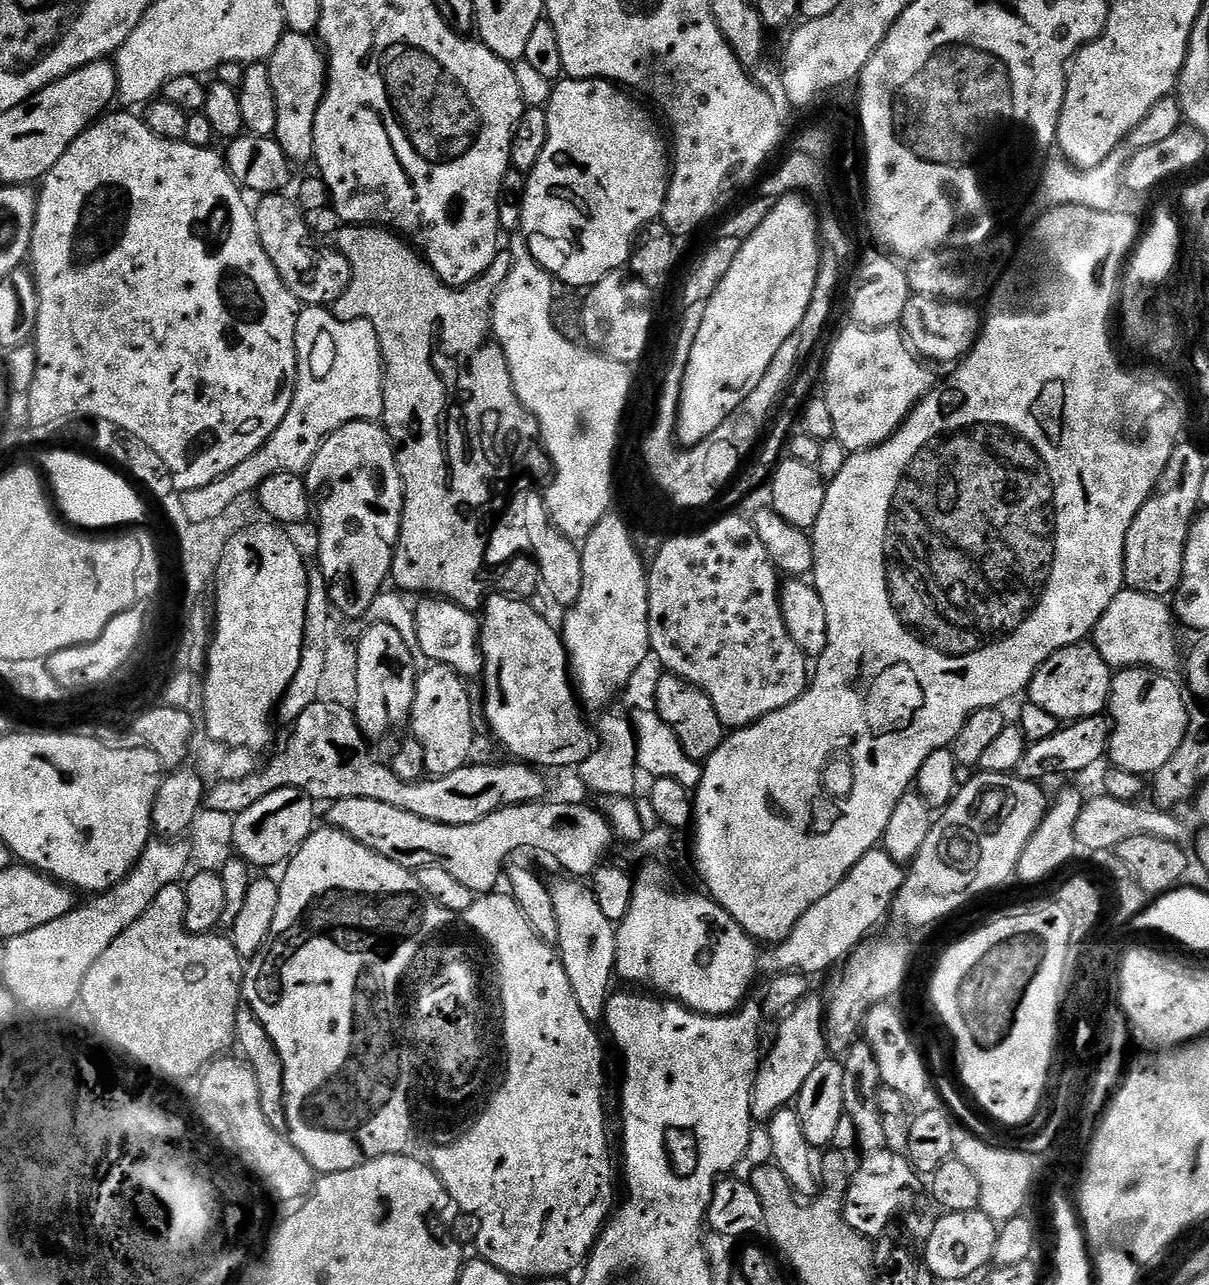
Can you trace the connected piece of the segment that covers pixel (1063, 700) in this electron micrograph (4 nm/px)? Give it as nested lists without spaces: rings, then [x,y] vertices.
[[[1081,642],[1058,650],[1034,674],[1026,689],[1027,699],[1042,706],[1058,722],[1071,722],[1101,715],[1112,699],[1113,668],[1098,654],[1095,643]]]

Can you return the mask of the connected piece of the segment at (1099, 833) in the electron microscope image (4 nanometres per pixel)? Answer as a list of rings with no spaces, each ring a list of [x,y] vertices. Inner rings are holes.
[[[1099,794],[1091,800],[1085,799],[1082,810],[1078,814],[1078,822],[1074,826],[1076,843],[1085,853],[1094,850],[1119,849],[1126,838],[1138,838],[1138,834],[1150,834],[1154,838],[1166,838],[1176,844],[1184,846],[1189,843],[1190,832],[1182,821],[1176,817],[1177,813],[1155,806],[1143,808],[1140,802],[1119,800],[1107,794]]]

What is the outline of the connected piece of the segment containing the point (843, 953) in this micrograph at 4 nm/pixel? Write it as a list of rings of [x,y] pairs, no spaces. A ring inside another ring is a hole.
[[[877,846],[860,859],[826,898],[818,898],[781,943],[775,945],[777,973],[824,972],[848,959],[853,951],[873,935],[871,933],[892,911],[892,902],[904,884],[906,868],[894,862],[883,847]]]

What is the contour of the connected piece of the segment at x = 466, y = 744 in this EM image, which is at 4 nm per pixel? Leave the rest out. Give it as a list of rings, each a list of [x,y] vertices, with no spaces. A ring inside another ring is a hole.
[[[445,664],[427,665],[428,669],[421,671],[416,678],[416,693],[414,706],[410,717],[411,735],[422,746],[424,755],[424,770],[429,777],[454,774],[454,770],[463,768],[473,759],[472,747],[476,744],[476,724],[472,721],[472,696],[468,693],[465,677],[459,676],[455,670]]]

